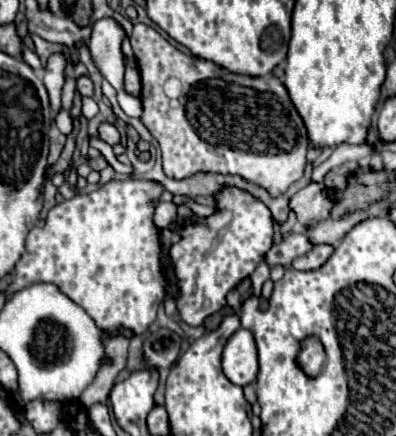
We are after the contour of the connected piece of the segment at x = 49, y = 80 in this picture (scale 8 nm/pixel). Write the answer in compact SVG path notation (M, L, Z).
M54 54L50 56L48 64L46 64L46 74L44 74L44 86L50 94L50 108L54 114L60 112L62 108L62 86L64 86L64 66L66 60L62 54Z

